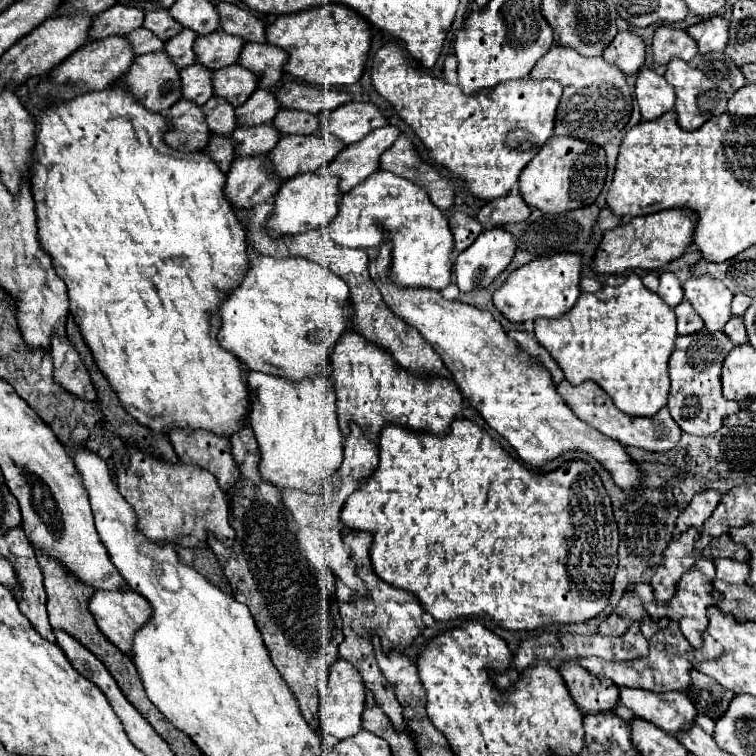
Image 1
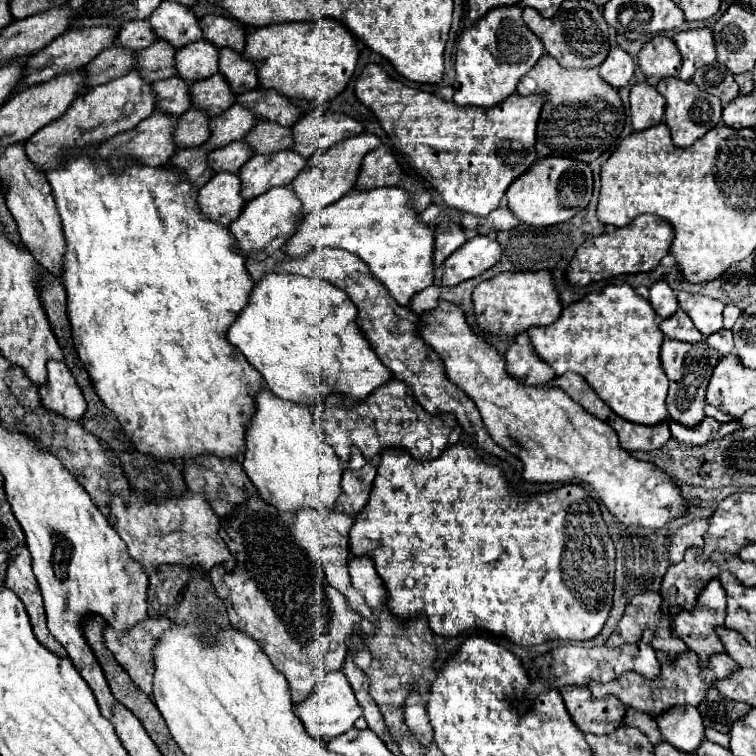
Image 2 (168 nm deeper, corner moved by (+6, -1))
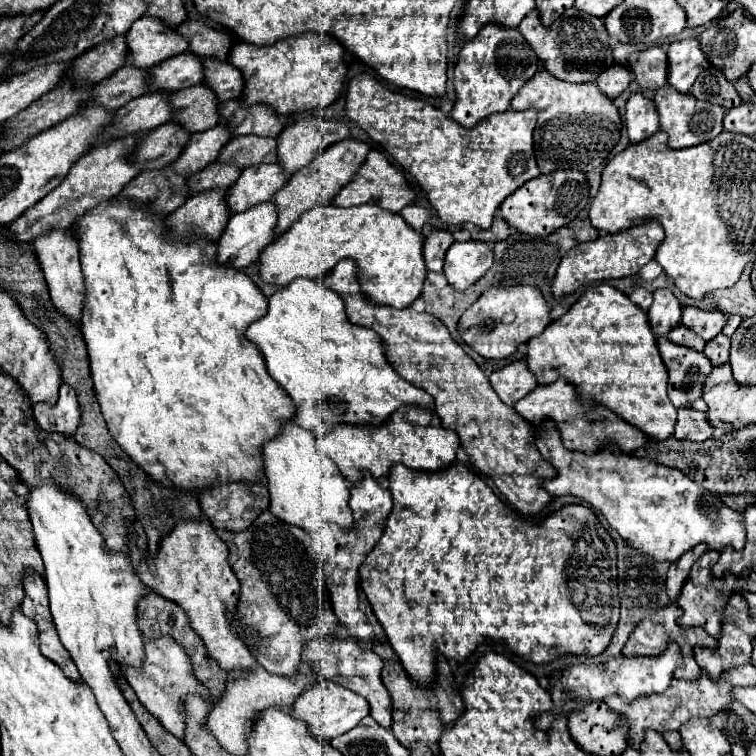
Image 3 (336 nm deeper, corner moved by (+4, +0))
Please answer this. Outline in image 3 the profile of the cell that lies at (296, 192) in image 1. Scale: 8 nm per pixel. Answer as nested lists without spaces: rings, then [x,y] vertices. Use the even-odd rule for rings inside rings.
[[[262,202],[258,208],[250,208],[242,214],[232,214],[224,228],[224,234],[216,242],[216,246],[218,246],[216,262],[222,266],[232,266],[232,268],[244,268],[244,266],[250,266],[252,262],[256,262],[262,248],[266,248],[276,236],[276,232],[274,232],[276,218],[278,216],[276,216],[274,202]]]

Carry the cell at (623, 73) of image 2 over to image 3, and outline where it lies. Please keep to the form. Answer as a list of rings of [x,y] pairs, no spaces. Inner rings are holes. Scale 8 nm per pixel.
[[[614,64],[614,66],[606,68],[606,70],[598,76],[596,84],[598,84],[598,88],[600,88],[602,94],[606,94],[610,100],[614,100],[616,96],[620,96],[620,94],[628,88],[630,80],[632,80],[632,78],[630,78],[630,72],[622,70],[622,64]]]

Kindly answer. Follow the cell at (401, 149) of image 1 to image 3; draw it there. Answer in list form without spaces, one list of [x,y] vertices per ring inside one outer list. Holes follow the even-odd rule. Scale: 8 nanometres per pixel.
[[[370,150],[364,164],[358,168],[358,172],[352,176],[350,184],[344,186],[332,200],[334,206],[360,206],[360,204],[376,204],[380,208],[386,208],[390,212],[400,212],[404,206],[414,202],[414,190],[408,186],[406,178],[398,172],[398,168],[394,168],[388,158],[378,152],[378,150]]]

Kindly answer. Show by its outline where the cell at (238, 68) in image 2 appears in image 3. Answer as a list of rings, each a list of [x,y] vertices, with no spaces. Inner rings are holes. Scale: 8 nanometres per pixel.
[[[210,58],[202,60],[202,66],[204,66],[204,84],[216,94],[218,102],[240,98],[244,80],[234,66],[228,66],[228,62],[218,62]]]

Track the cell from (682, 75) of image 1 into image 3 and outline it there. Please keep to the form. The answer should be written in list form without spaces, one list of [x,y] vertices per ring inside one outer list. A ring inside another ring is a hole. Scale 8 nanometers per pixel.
[[[668,84],[656,92],[654,106],[656,106],[656,112],[660,116],[660,130],[664,130],[668,134],[670,148],[680,150],[680,148],[698,146],[698,144],[710,142],[712,138],[716,138],[722,132],[722,118],[726,114],[726,110],[722,110],[722,106],[714,106],[714,104],[696,100],[690,94],[678,94]]]

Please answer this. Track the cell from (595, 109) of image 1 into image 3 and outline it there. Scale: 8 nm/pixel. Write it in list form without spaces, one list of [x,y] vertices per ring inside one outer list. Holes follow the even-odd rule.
[[[540,70],[512,100],[512,110],[528,108],[538,110],[538,124],[534,128],[534,156],[542,174],[560,168],[580,170],[586,174],[600,168],[620,138],[620,114],[614,102],[598,90],[596,82],[562,82],[552,74],[546,74],[546,70]]]

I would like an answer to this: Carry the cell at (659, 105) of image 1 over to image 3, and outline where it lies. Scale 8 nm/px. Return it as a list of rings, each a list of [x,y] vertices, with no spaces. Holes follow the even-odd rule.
[[[632,94],[626,102],[626,130],[632,144],[650,138],[658,132],[658,112],[654,110],[654,102],[646,100],[642,94]]]

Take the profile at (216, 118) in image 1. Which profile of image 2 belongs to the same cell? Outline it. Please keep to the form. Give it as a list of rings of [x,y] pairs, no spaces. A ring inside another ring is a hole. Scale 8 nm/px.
[[[190,107],[184,115],[180,115],[180,123],[176,125],[176,145],[178,147],[200,147],[210,137],[210,115],[200,107]]]

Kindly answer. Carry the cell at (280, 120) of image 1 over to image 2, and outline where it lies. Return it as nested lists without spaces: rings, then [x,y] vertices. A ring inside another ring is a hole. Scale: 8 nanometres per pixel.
[[[260,119],[244,141],[254,149],[254,153],[274,153],[290,149],[294,145],[294,133],[290,127],[280,127],[278,123]]]

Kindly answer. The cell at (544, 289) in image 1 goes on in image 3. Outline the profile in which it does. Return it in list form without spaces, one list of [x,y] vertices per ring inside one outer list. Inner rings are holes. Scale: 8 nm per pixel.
[[[494,286],[486,290],[458,320],[462,340],[486,360],[510,358],[520,344],[538,336],[548,324],[548,304],[534,286]]]

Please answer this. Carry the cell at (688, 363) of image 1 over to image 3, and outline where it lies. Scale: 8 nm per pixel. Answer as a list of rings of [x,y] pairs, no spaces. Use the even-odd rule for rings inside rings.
[[[658,338],[660,356],[668,368],[668,396],[676,408],[690,406],[702,396],[702,382],[710,374],[710,360],[702,352],[674,346],[668,338]]]

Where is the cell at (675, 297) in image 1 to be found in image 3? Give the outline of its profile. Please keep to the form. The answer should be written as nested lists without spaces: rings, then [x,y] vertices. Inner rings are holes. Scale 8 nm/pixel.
[[[656,290],[654,292],[654,302],[648,308],[648,322],[650,328],[656,336],[666,336],[672,328],[680,324],[680,302],[670,290]]]

